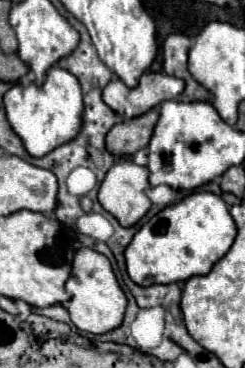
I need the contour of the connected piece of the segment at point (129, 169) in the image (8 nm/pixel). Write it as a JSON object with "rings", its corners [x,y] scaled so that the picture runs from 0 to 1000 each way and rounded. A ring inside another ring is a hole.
{"rings":[[[502,432],[437,465],[404,508],[404,552],[486,601],[486,611],[535,617],[624,557],[600,519],[608,459]]]}

